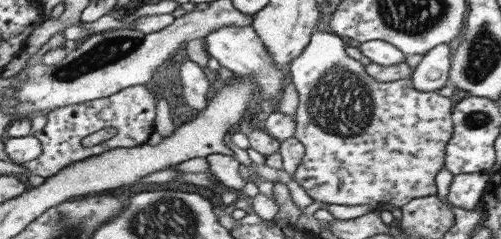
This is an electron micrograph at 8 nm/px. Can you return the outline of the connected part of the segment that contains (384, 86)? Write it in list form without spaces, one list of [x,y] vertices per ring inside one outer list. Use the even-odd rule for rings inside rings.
[[[315,32],[311,38],[311,43],[305,48],[305,52],[292,62],[289,66],[289,71],[291,82],[299,93],[299,104],[296,109],[297,131],[295,137],[305,144],[306,149],[305,158],[300,163],[300,166],[298,166],[295,180],[308,192],[308,195],[313,200],[328,205],[372,205],[372,207],[378,208],[383,204],[390,204],[392,207],[400,208],[414,198],[436,194],[434,176],[442,171],[445,146],[453,131],[451,121],[451,110],[455,103],[453,97],[442,97],[438,91],[420,92],[412,86],[412,81],[409,78],[401,79],[399,82],[376,82],[373,78],[370,78],[369,74],[365,73],[365,65],[363,63],[356,62],[356,60],[352,60],[352,58],[348,58],[344,54],[344,42],[340,40],[339,35],[335,35],[332,32]]]

